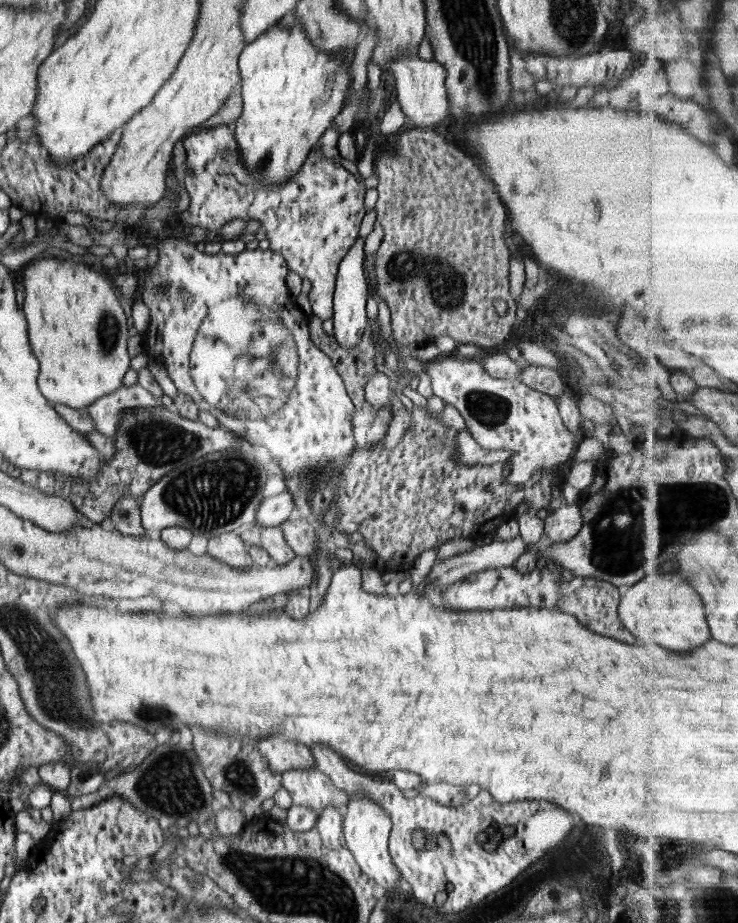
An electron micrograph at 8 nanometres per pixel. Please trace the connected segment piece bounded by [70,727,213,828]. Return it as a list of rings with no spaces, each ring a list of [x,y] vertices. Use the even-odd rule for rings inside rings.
[[[190,727],[180,730],[180,734],[178,742],[172,744],[170,739],[157,745],[134,770],[110,779],[98,792],[71,798],[71,810],[80,810],[110,795],[119,794],[136,808],[143,809],[146,814],[154,817],[162,828],[168,828],[172,824],[186,828],[189,822],[198,825],[209,823],[212,819],[212,808],[208,806],[208,798],[212,798],[213,788],[196,756]]]

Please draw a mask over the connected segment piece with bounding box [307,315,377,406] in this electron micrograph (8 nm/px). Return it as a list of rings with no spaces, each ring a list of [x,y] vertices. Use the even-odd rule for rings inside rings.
[[[316,315],[307,318],[312,342],[327,354],[343,378],[348,396],[355,406],[364,404],[365,384],[375,375],[374,355],[376,349],[372,342],[372,331],[365,332],[354,348],[344,348],[333,337],[323,331],[323,320]]]

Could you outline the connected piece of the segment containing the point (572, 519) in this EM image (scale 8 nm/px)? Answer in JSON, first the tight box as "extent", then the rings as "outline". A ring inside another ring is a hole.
{"extent":[545,503,583,543],"outline":[[[577,503],[562,504],[545,518],[545,534],[554,543],[567,543],[580,532],[583,518]]]}

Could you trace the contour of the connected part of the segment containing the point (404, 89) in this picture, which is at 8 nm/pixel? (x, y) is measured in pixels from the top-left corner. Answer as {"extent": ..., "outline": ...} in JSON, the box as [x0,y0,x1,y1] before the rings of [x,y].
{"extent":[385,54,451,126],"outline":[[[418,54],[409,57],[402,55],[388,63],[385,69],[392,71],[396,79],[396,98],[402,112],[407,116],[411,126],[437,126],[439,122],[448,122],[451,112],[448,103],[447,88],[444,78],[444,66],[438,64],[434,58],[423,60]]]}

